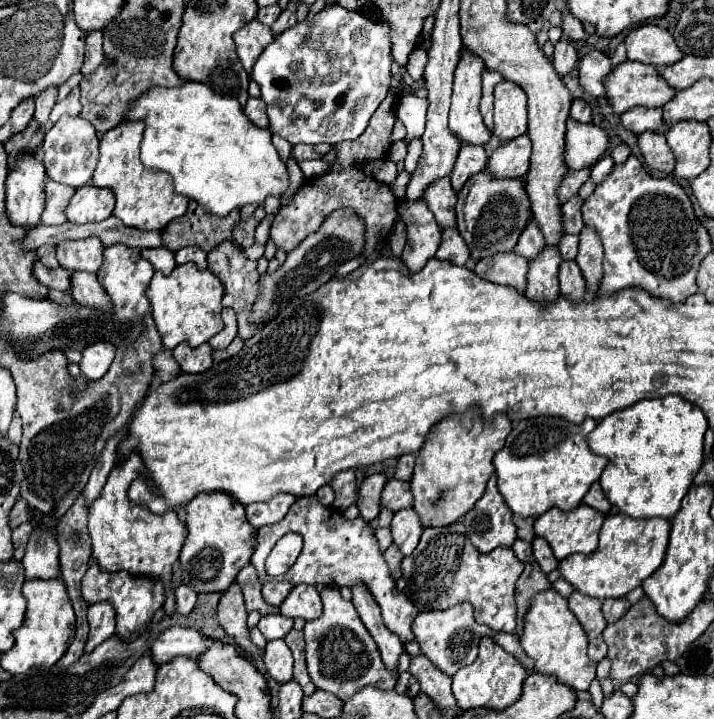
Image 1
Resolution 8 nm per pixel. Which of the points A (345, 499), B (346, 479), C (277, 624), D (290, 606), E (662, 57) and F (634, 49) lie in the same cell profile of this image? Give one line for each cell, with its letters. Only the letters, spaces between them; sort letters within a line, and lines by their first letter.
A B
C
D
E F

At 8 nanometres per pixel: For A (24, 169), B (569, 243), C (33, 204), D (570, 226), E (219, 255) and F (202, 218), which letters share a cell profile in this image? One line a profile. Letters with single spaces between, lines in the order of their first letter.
A C
B
D
E
F

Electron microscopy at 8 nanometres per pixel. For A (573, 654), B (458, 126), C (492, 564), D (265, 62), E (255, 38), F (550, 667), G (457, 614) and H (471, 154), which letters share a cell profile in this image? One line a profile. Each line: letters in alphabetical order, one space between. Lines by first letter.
A F
B
C
D
E
G
H

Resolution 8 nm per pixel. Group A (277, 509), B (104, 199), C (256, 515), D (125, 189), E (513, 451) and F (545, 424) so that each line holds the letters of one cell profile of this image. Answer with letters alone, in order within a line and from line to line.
A C
B
D
E F

